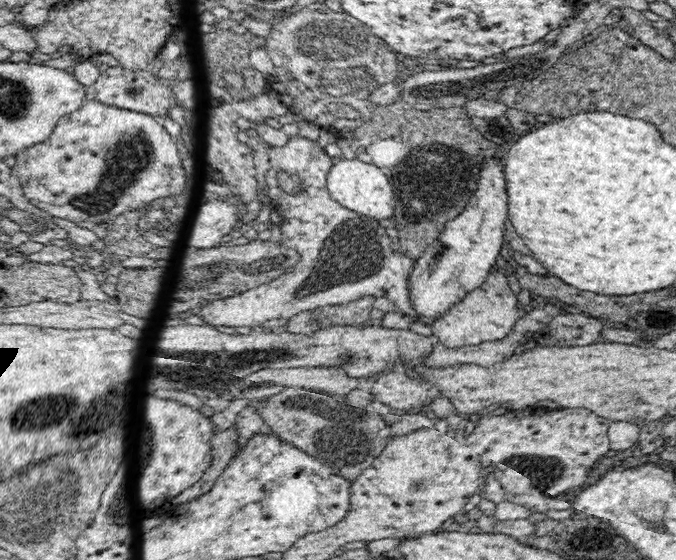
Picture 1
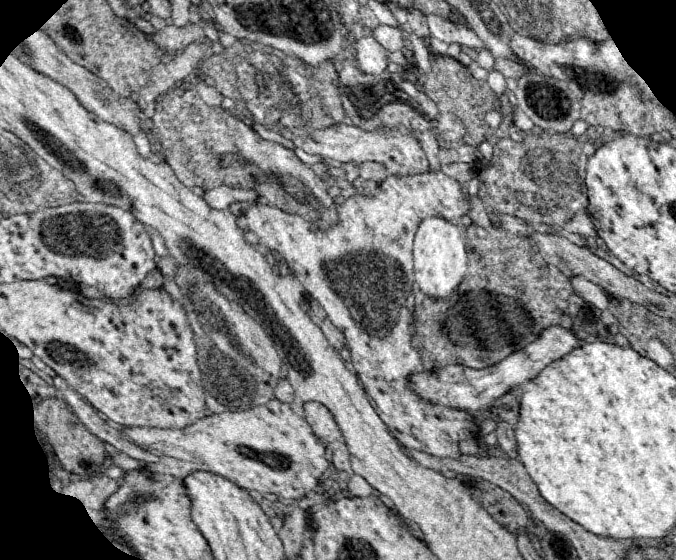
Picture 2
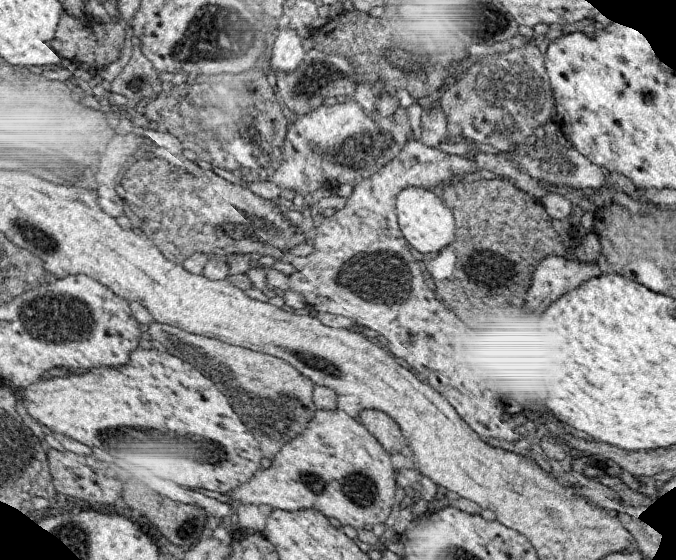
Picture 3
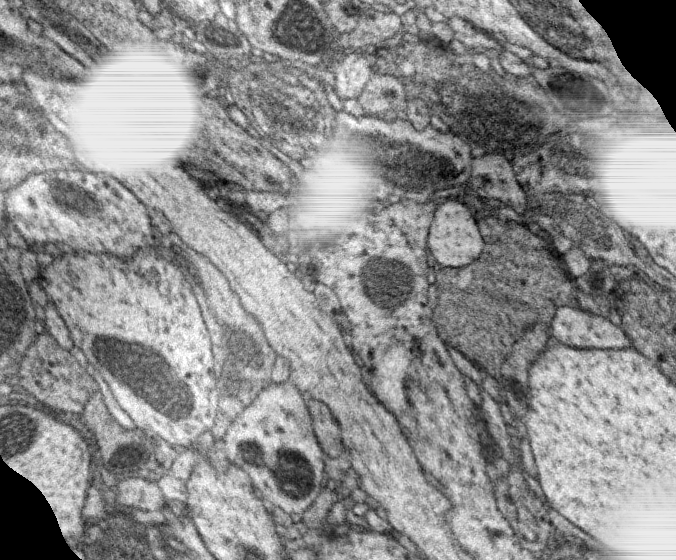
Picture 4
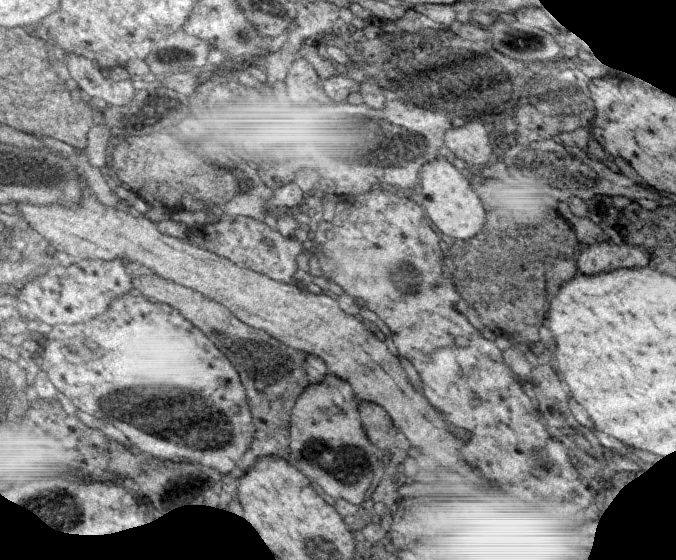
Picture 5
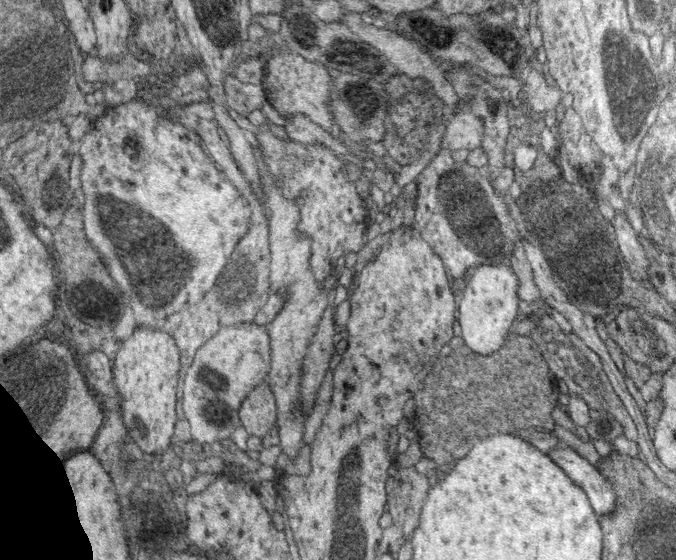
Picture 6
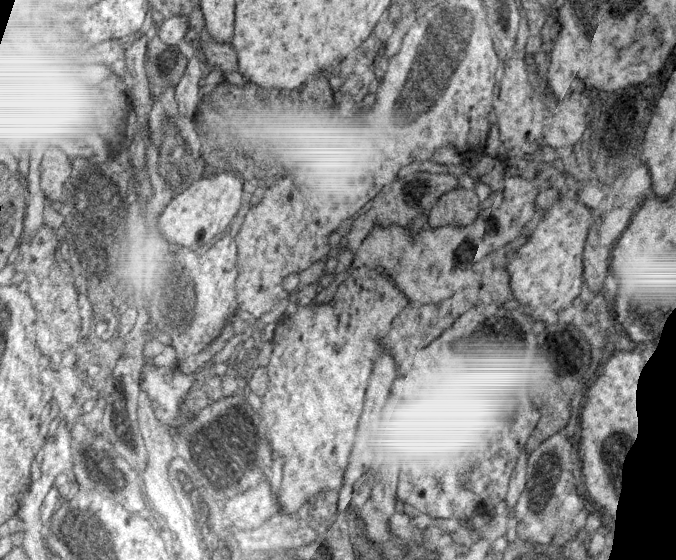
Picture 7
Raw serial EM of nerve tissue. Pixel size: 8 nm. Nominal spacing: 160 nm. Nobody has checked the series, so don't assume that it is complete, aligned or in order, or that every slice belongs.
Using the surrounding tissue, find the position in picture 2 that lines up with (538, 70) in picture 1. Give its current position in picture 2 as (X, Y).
(651, 313)

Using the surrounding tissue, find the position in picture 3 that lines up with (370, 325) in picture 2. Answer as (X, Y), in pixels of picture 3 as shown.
(377, 299)

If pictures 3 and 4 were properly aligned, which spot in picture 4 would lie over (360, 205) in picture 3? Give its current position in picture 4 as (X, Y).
(389, 213)

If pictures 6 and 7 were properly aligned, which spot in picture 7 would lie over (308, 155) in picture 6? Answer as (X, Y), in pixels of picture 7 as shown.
(303, 437)

